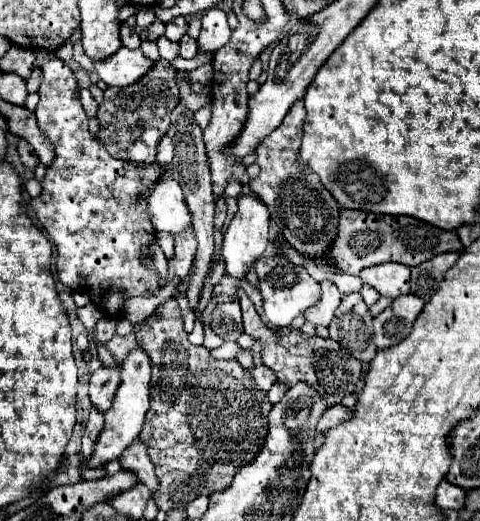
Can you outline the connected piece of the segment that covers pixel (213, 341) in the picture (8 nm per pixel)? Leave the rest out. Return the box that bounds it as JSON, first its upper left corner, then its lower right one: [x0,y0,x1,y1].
[203,323,224,350]

